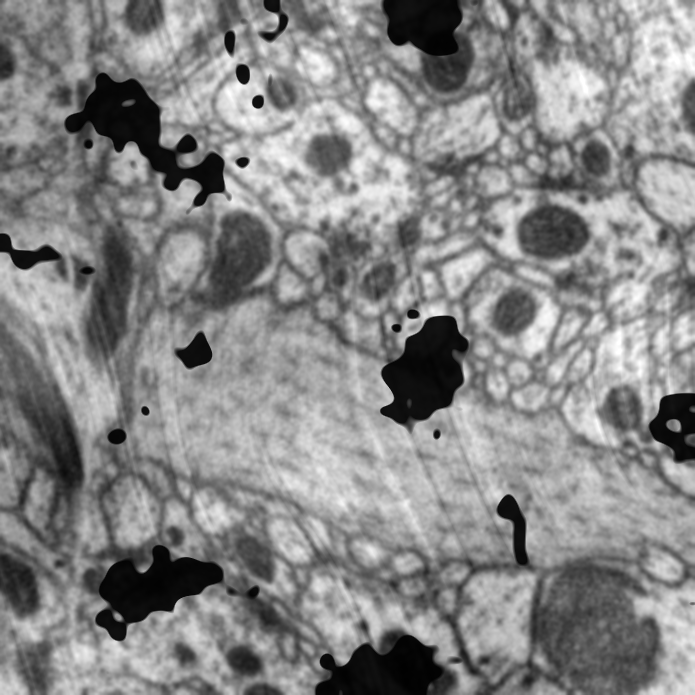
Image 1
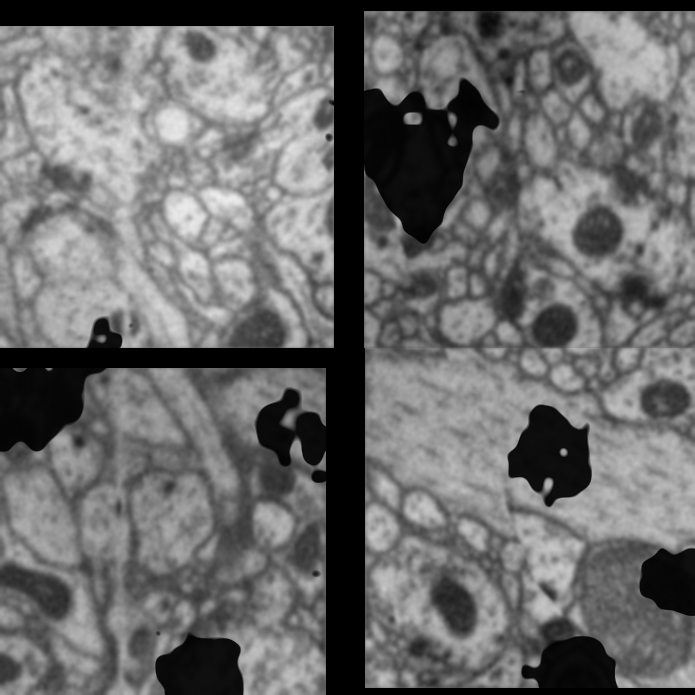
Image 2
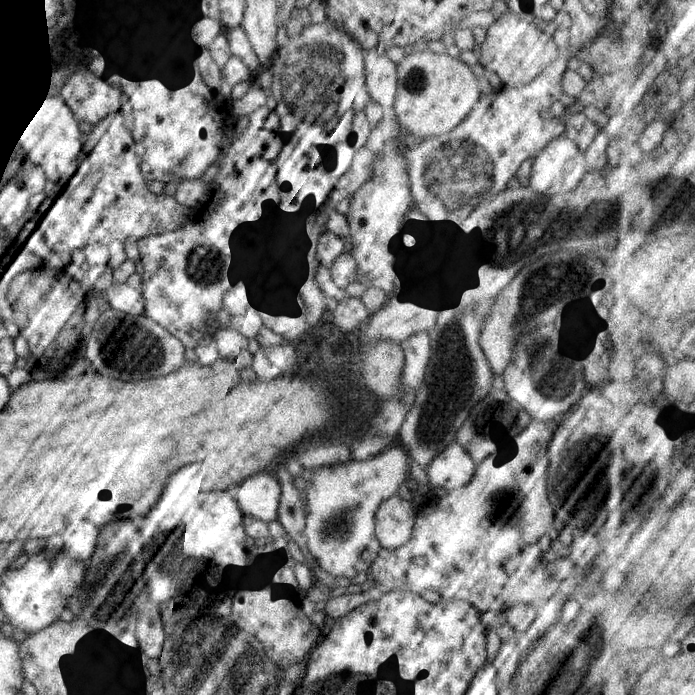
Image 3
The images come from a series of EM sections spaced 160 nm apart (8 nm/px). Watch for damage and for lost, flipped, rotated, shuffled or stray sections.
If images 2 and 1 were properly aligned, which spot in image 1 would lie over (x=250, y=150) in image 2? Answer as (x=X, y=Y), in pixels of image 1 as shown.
(x=184, y=92)

